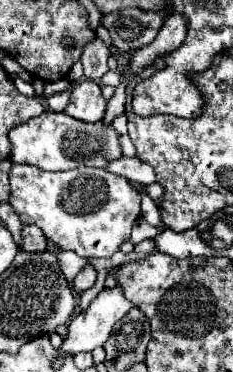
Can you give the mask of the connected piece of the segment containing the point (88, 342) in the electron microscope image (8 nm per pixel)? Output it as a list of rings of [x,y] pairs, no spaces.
[[[105,287],[105,289],[91,301],[91,305],[89,305],[85,311],[81,311],[79,315],[75,315],[75,317],[71,319],[71,323],[69,323],[69,327],[67,327],[69,335],[67,335],[67,339],[63,341],[63,345],[59,347],[59,351],[65,353],[65,355],[75,355],[75,353],[81,353],[81,351],[93,351],[95,347],[103,347],[103,343],[105,343],[105,341],[109,339],[109,335],[111,335],[113,325],[115,325],[131,307],[133,307],[133,305],[123,297],[123,289],[119,289],[119,287],[109,289],[109,287]]]

